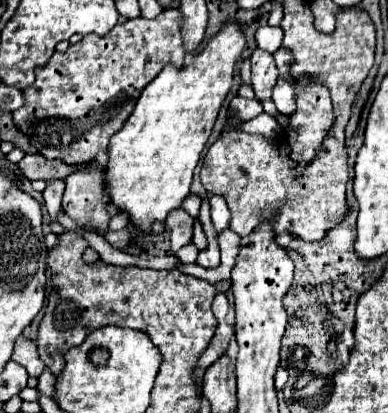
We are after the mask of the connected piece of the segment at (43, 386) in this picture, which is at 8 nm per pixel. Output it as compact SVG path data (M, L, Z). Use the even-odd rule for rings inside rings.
M45 370L45 372L39 376L39 386L37 386L37 390L43 392L43 394L47 394L47 396L53 396L53 386L55 386L55 376L53 376L49 370Z

